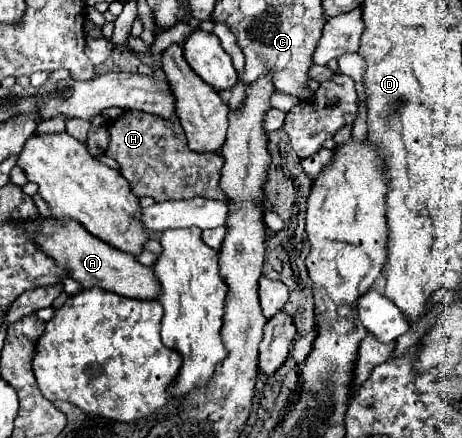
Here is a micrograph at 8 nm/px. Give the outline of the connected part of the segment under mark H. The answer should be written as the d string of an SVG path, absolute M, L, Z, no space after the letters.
M126 110L124 116L108 124L108 134L110 142L106 154L118 162L120 174L130 182L136 196L152 196L156 202L196 196L226 200L226 194L218 186L222 156L188 150L186 134L176 116L164 120L146 112Z

